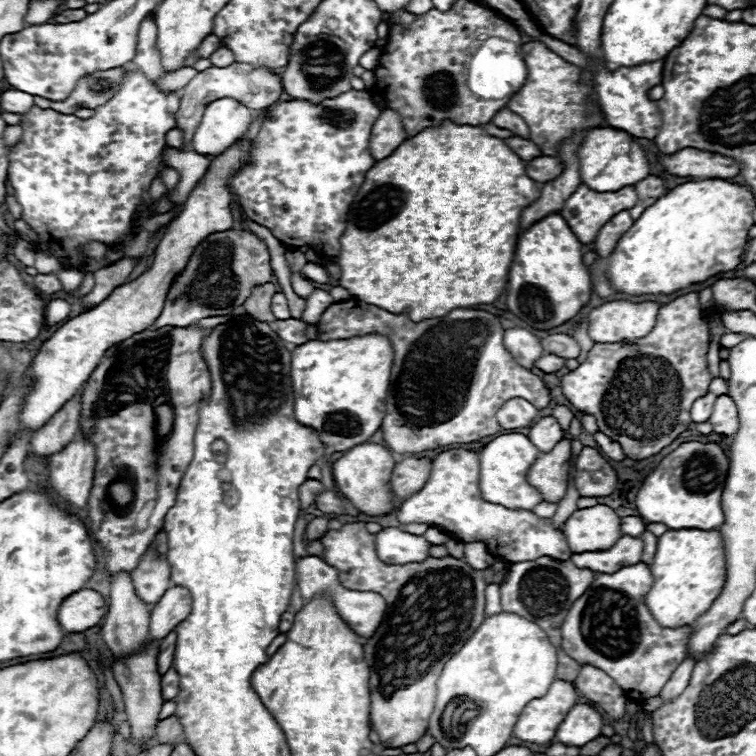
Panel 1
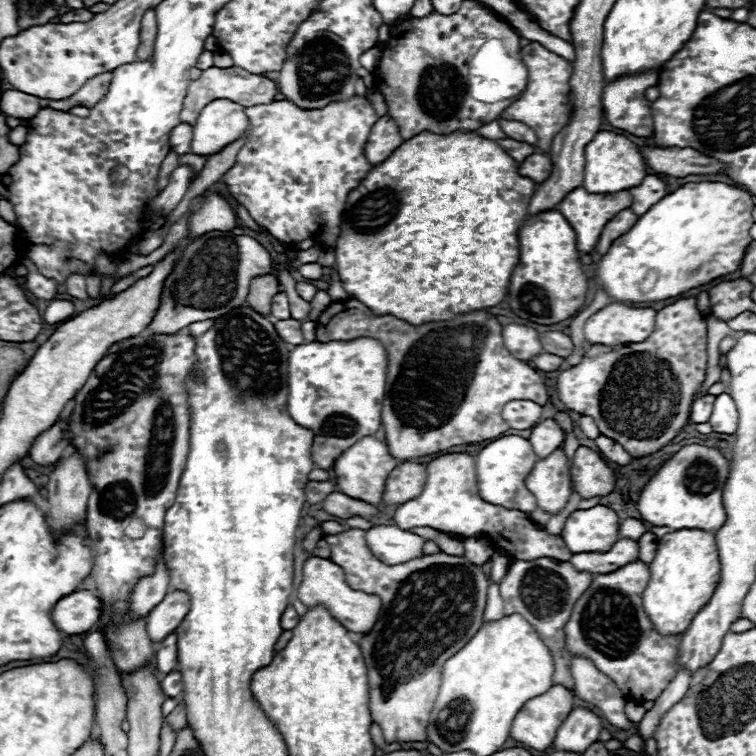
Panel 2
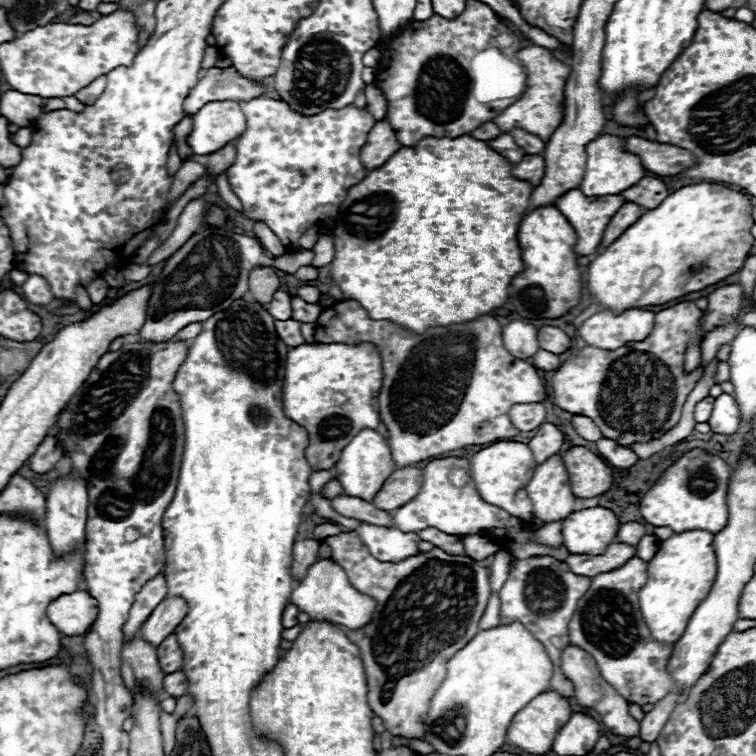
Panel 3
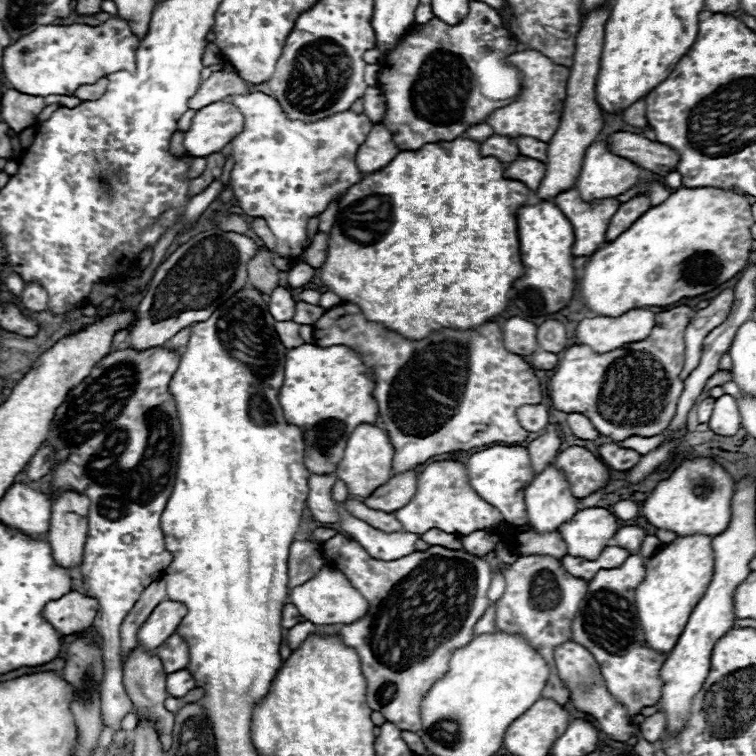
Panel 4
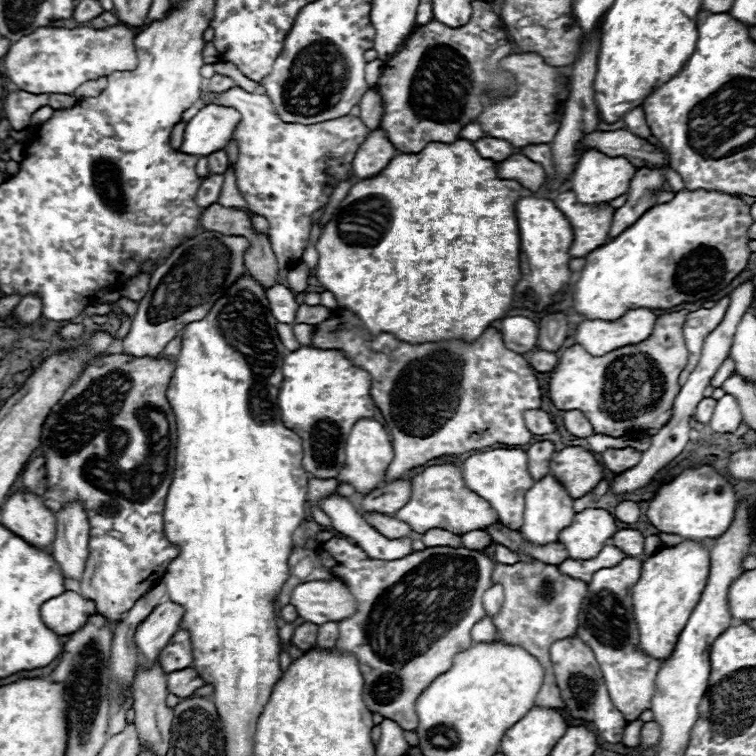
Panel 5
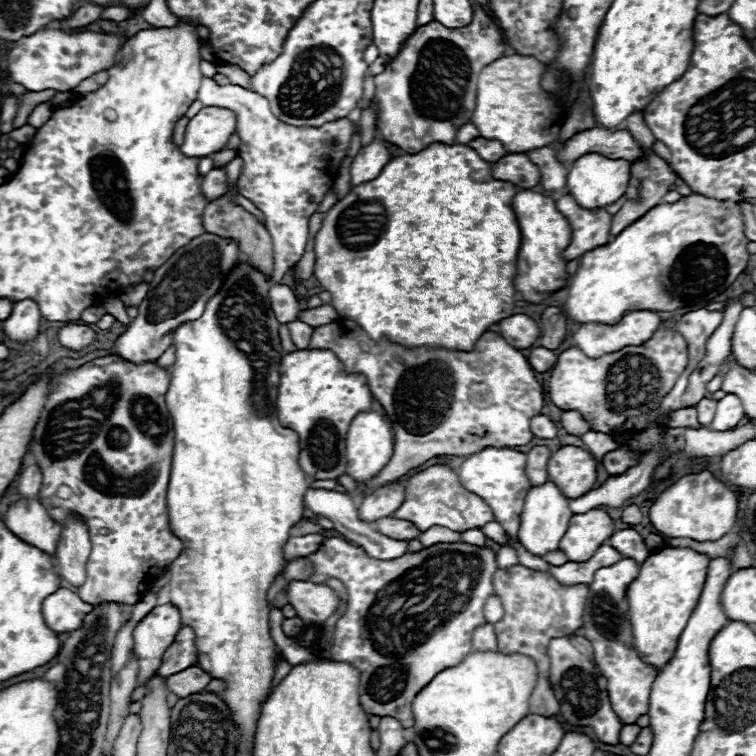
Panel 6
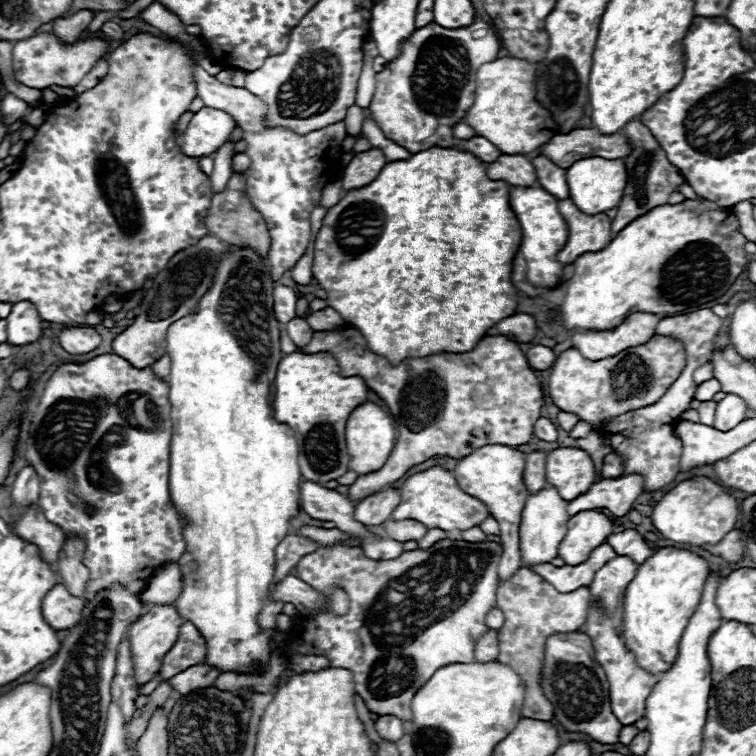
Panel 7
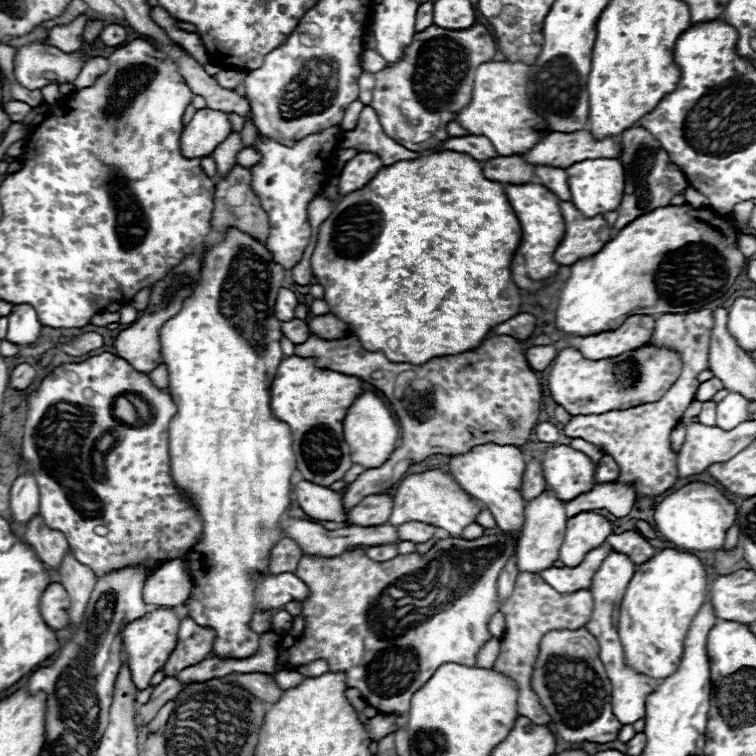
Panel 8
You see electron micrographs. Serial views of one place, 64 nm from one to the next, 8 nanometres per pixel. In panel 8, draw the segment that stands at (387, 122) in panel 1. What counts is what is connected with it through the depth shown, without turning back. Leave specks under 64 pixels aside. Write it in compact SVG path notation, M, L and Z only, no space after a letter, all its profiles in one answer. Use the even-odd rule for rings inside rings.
M360 152L352 160L348 160L346 166L342 168L340 182L338 182L340 196L346 196L366 186L378 174L380 168L382 168L382 160L380 156L374 156L372 152Z

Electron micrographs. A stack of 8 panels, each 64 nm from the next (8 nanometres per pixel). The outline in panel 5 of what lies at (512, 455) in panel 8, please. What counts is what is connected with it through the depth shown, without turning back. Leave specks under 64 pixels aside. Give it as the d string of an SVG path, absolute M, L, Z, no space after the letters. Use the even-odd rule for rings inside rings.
M494 448L472 454L462 464L462 476L466 486L482 496L498 512L498 518L504 526L518 530L524 522L524 494L534 484L528 472L528 456L520 448ZM496 549L494 554L494 560L500 562L500 564L516 564L519 558L516 556L515 552L509 549Z

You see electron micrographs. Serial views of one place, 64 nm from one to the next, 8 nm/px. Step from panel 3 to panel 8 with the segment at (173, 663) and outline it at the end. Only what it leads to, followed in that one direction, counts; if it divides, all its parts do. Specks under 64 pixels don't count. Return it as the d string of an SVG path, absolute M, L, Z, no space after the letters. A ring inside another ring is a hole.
M184 618L178 628L178 644L168 656L162 670L166 672L166 676L176 676L182 668L198 664L198 660L204 660L212 652L212 642L212 630L198 626L192 618Z

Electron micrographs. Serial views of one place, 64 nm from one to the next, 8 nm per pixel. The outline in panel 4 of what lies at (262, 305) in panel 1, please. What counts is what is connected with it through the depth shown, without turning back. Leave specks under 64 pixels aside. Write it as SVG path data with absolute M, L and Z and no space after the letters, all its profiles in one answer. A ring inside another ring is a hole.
M264 246L258 248L258 256L248 262L248 284L266 296L278 288L278 268L272 264L272 252Z

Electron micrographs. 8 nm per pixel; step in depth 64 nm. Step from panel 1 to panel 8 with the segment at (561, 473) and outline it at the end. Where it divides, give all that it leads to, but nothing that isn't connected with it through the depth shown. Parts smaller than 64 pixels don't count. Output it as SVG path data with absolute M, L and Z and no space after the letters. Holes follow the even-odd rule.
M552 490L542 492L542 496L536 496L534 500L530 500L526 504L522 536L518 540L518 550L516 550L520 572L538 574L544 568L550 568L554 560L558 560L558 548L564 540L566 520L568 520L568 516L564 512L564 502Z

